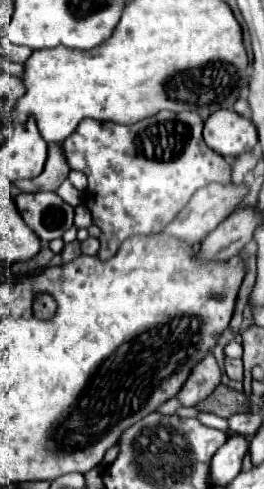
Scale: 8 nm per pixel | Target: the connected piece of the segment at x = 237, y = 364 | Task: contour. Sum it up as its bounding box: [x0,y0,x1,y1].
[224,357,244,381]

